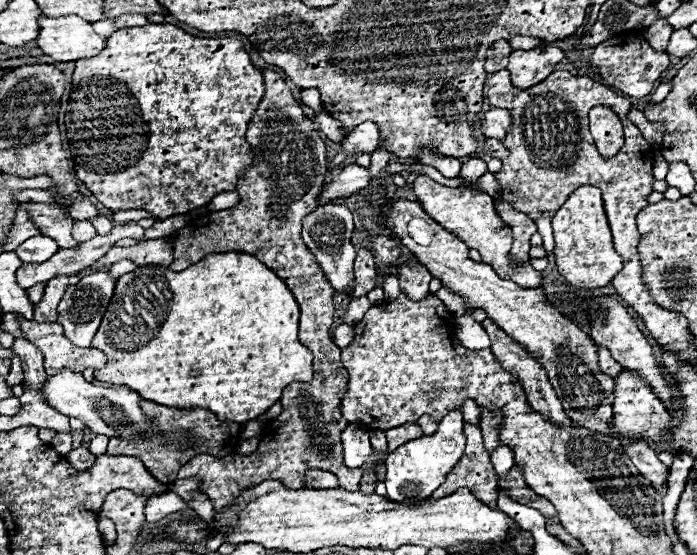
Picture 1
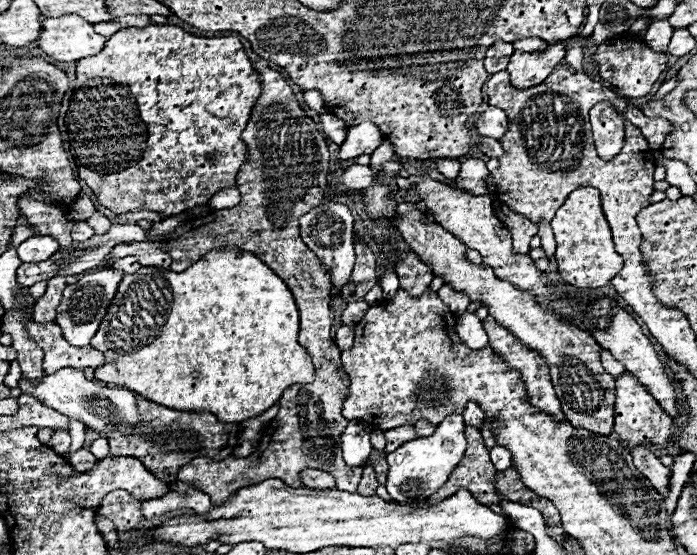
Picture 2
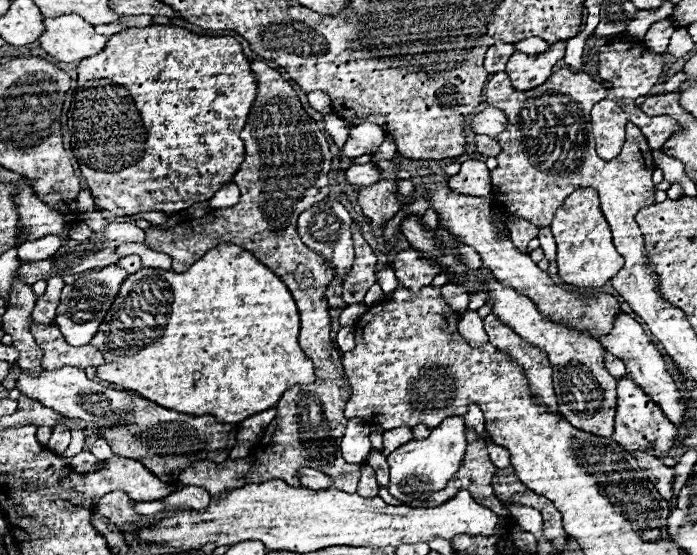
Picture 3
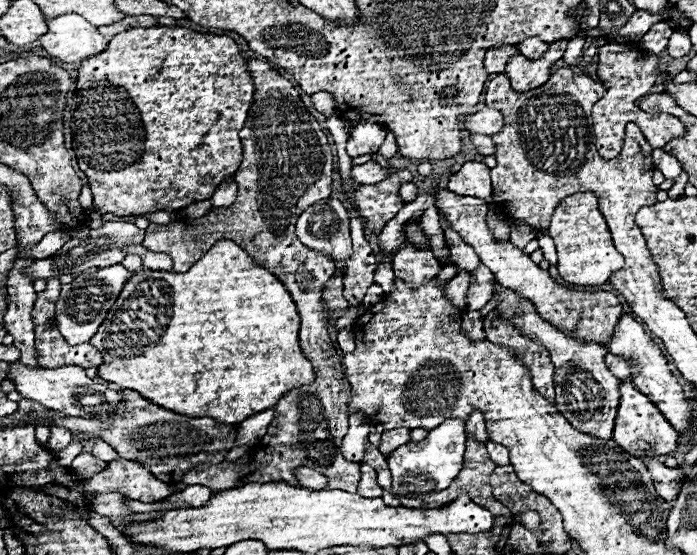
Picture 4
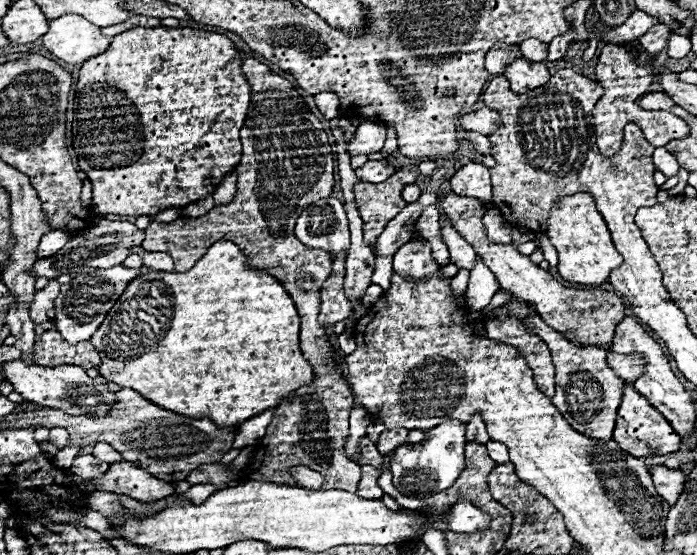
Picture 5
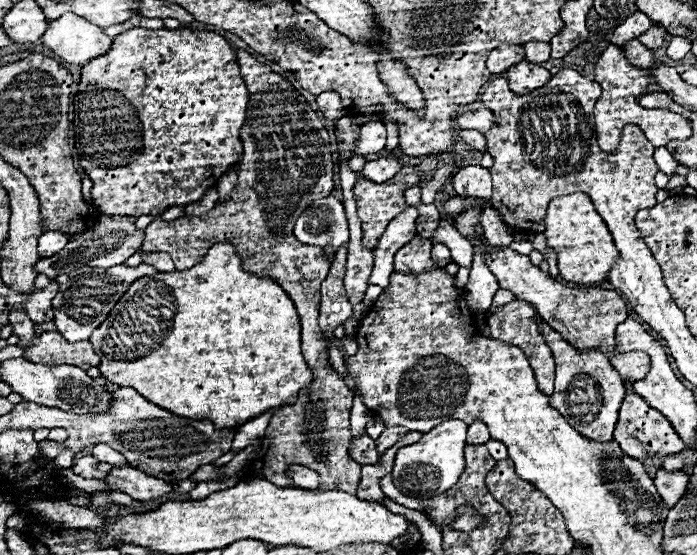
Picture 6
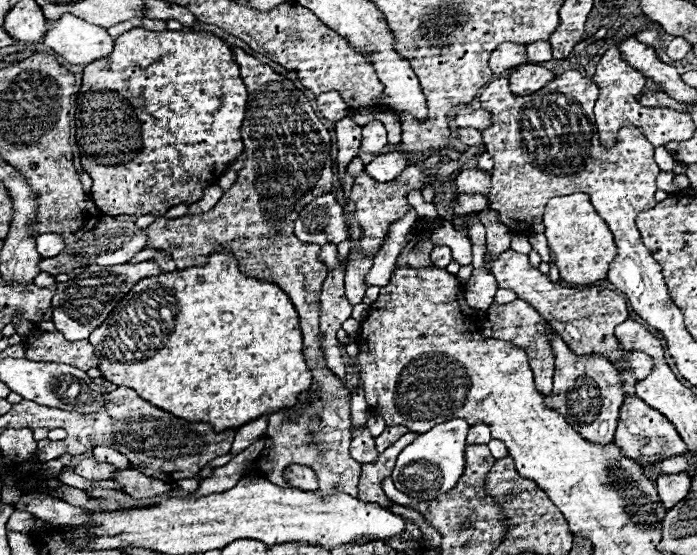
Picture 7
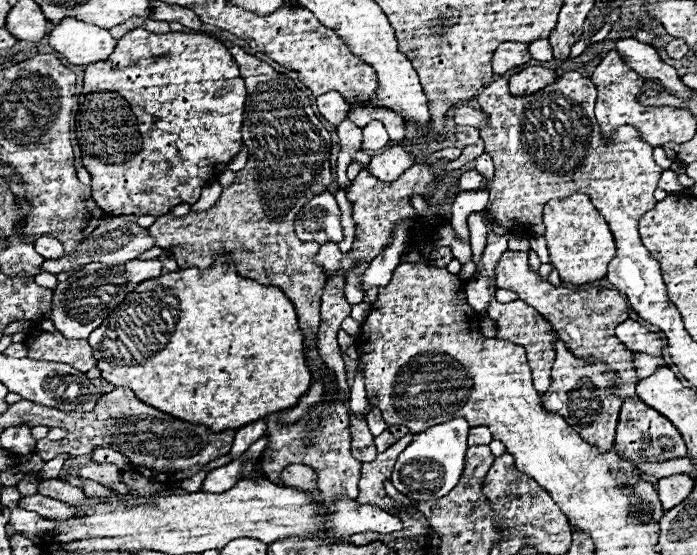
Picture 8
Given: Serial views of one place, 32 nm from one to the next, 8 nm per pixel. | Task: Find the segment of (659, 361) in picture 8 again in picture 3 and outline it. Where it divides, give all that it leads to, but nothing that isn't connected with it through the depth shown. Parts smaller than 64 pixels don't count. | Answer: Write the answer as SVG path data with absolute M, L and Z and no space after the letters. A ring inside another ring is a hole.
M606 352L604 356L606 356L606 358L604 358L604 364L606 364L608 372L612 372L612 374L614 374L618 380L620 380L622 376L628 376L628 370L626 370L626 366L624 366L624 362L622 362L620 358L612 356L610 352Z

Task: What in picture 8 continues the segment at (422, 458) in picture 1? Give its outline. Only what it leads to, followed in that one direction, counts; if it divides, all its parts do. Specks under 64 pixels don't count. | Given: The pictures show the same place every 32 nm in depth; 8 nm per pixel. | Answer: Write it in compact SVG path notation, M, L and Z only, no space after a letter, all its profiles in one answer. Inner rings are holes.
M454 418L444 424L436 424L420 434L414 434L412 442L406 446L404 452L400 452L398 462L394 466L392 472L394 488L418 502L446 496L456 486L456 480L464 470L468 430L470 426L464 418Z

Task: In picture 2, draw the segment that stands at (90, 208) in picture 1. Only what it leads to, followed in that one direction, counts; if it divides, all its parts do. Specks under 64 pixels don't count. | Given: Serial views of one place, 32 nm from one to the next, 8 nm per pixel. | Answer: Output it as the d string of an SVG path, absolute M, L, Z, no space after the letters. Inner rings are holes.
M80 193L74 206L70 208L70 216L75 221L85 221L96 212L93 201L85 193Z

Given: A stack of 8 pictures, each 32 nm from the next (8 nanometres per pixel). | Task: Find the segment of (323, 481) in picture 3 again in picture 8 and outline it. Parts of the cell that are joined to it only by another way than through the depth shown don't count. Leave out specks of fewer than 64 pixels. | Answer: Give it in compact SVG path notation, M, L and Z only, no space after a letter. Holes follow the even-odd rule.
M290 464L280 472L280 482L284 486L292 486L292 488L302 488L302 490L310 490L314 488L314 470L310 466L304 464Z

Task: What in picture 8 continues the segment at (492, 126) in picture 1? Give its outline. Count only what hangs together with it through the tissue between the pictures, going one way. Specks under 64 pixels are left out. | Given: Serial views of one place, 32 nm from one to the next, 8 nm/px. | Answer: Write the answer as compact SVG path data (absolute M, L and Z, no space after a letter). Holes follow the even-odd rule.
M454 106L454 122L460 126L474 126L480 128L480 124L484 124L484 112L482 110L474 110L468 106Z

